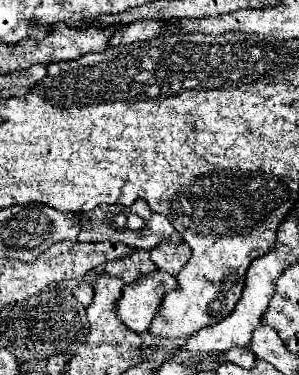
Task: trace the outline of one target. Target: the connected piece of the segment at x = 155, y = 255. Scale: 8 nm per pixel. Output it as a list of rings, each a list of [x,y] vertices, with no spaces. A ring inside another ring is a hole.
[[[164,241],[160,247],[150,251],[150,257],[156,263],[156,267],[172,277],[180,273],[180,269],[188,263],[190,255],[192,251],[188,249],[186,243],[168,243],[168,241]]]

